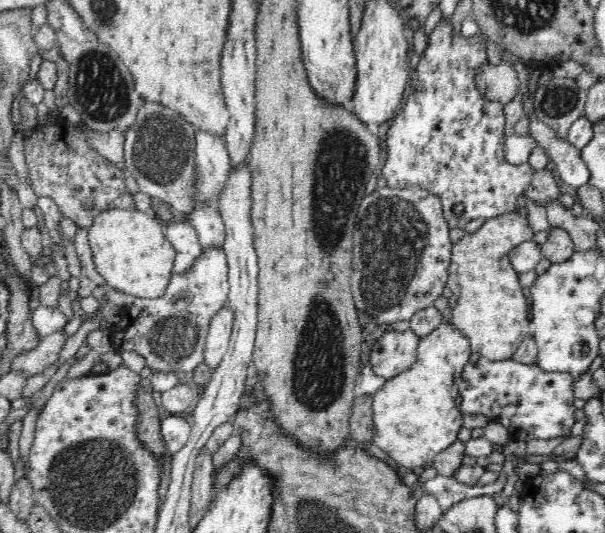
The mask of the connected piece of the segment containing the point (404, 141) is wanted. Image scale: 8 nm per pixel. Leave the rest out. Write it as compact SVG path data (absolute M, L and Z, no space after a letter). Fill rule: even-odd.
M451 19L441 22L431 31L428 45L422 53L419 65L411 72L411 91L403 109L398 110L389 124L385 137L387 159L381 169L386 185L392 188L418 186L439 197L442 214L451 228L464 228L473 219L493 219L498 215L513 212L517 197L525 193L536 170L528 163L513 165L505 159L506 121L504 105L483 98L475 88L478 70L486 64L486 37L483 34L472 38L455 35ZM463 203L464 213L456 216L452 207Z

